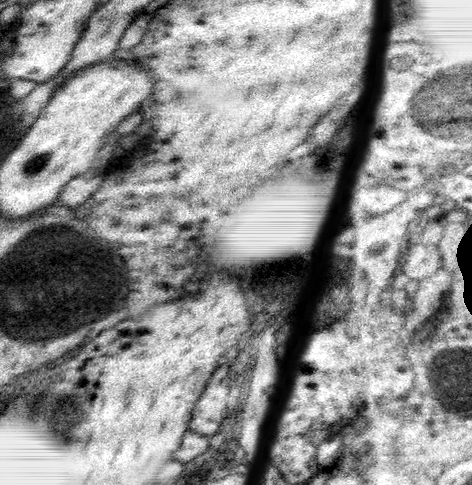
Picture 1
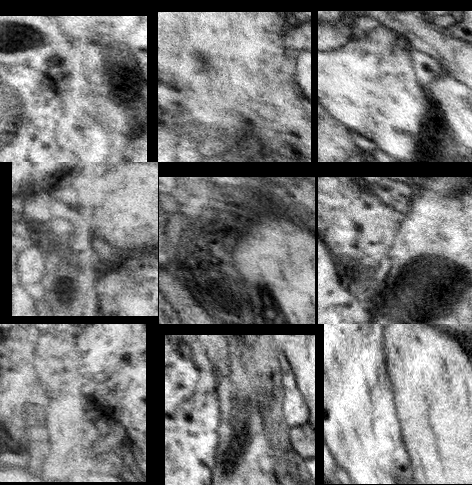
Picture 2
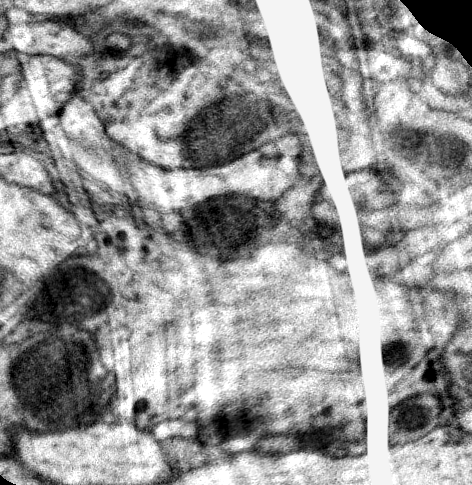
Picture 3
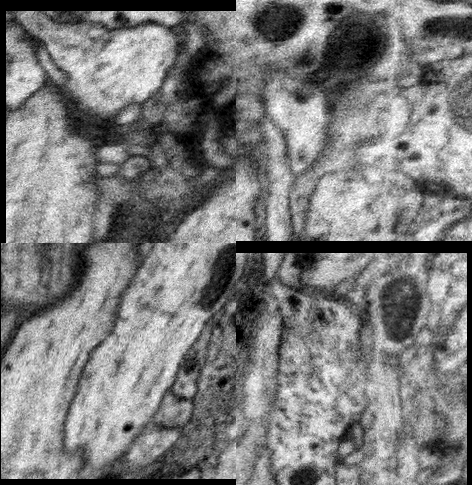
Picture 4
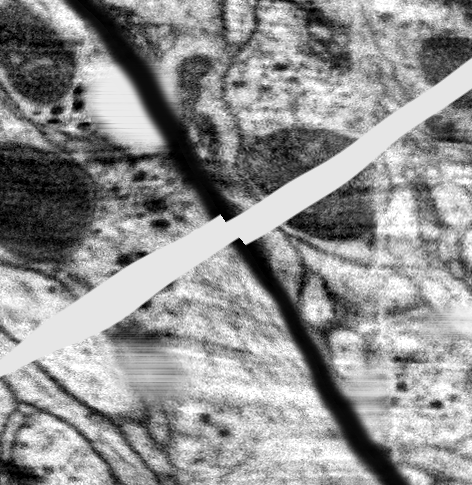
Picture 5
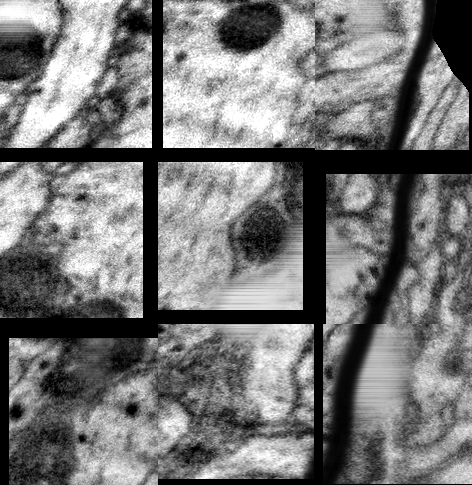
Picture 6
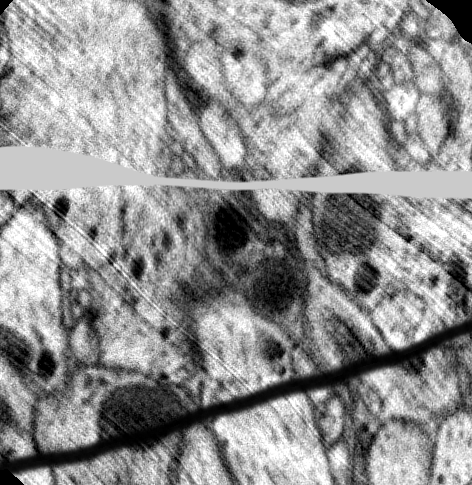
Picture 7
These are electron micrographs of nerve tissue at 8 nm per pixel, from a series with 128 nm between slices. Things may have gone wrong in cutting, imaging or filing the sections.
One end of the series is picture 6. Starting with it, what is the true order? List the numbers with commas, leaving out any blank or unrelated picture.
6, 3, 5, 1, 7, 2, 4

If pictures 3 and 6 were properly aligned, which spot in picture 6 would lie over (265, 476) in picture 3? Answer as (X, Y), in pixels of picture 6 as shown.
(81, 53)

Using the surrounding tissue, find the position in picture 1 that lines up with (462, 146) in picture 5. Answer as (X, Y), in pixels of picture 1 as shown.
(444, 312)

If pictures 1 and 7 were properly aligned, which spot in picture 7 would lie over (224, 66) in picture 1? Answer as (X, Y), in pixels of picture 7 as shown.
(75, 138)

